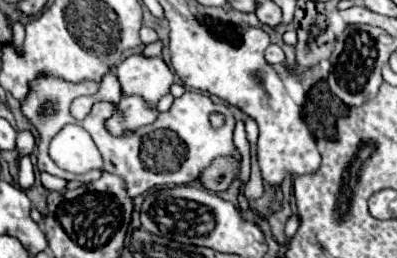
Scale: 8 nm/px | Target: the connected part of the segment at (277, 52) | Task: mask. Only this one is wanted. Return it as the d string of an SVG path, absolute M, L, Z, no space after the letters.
M269 45L267 51L265 51L265 59L267 63L275 65L275 63L283 63L285 61L285 55L283 55L283 49L279 45Z

